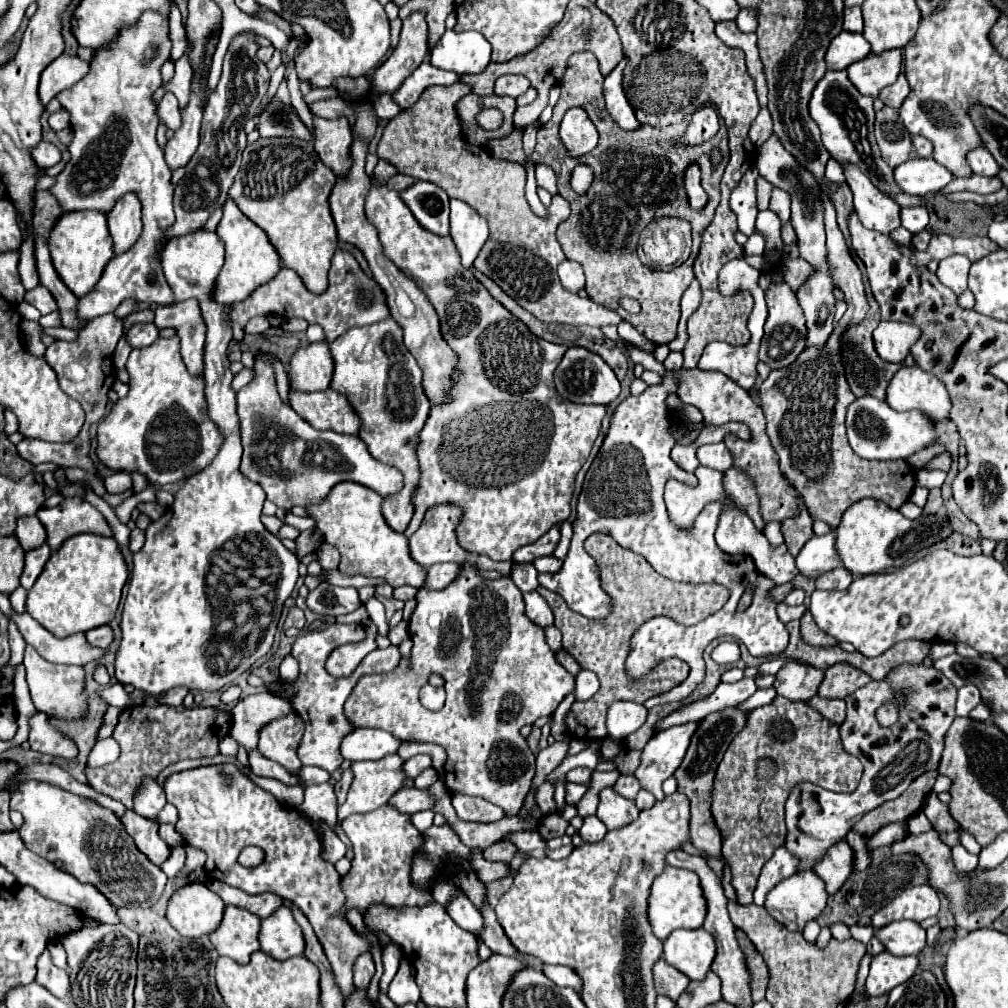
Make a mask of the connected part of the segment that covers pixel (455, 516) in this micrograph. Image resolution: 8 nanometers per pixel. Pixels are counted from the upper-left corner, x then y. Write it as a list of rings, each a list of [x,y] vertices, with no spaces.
[[[438,504],[438,506],[430,506],[430,510],[426,510],[424,522],[420,524],[420,528],[410,536],[410,554],[412,558],[420,564],[420,566],[432,566],[438,562],[469,562],[476,565],[484,571],[499,571],[502,574],[508,574],[512,561],[496,562],[490,560],[486,556],[476,555],[466,552],[462,546],[458,546],[456,540],[456,526],[462,520],[462,508],[458,506],[450,506],[450,504]]]

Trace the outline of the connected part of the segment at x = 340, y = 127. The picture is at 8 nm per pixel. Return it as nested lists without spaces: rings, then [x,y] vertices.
[[[314,116],[314,148],[320,160],[336,176],[346,176],[352,166],[350,146],[352,146],[352,134],[346,118],[326,120]]]

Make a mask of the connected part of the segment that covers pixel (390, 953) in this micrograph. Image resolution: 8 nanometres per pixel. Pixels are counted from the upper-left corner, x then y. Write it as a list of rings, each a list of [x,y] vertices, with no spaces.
[[[386,944],[386,948],[382,946],[382,962],[384,967],[383,975],[379,982],[380,991],[387,994],[388,986],[398,970],[398,962],[400,962],[400,950],[396,944]]]

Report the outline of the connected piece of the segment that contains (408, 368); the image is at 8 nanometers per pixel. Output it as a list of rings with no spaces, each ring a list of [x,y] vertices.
[[[392,318],[370,326],[354,326],[350,332],[342,334],[342,338],[330,342],[330,352],[334,358],[332,388],[336,392],[344,392],[350,398],[354,410],[360,414],[360,438],[366,442],[368,452],[376,460],[402,470],[406,478],[406,488],[382,504],[382,514],[388,526],[402,534],[408,528],[414,512],[410,498],[420,478],[416,444],[430,412],[430,402],[420,384],[422,370],[418,368],[414,356],[408,354],[402,342],[402,328]]]

